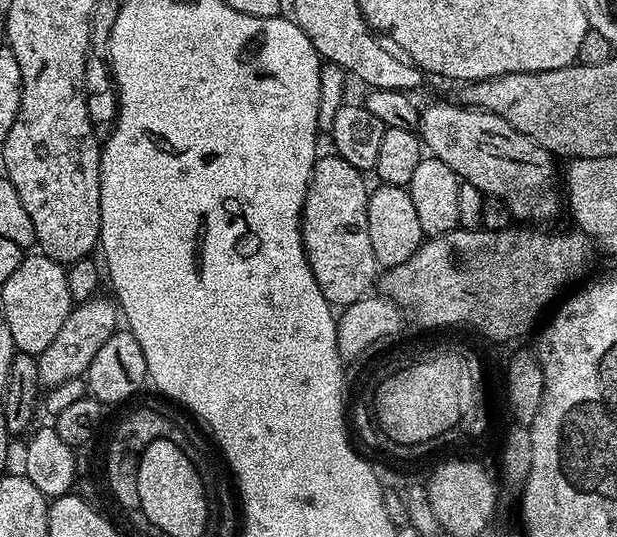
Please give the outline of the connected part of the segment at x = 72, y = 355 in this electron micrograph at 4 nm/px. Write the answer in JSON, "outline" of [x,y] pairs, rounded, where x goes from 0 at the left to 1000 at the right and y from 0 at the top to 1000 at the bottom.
{"outline":[[[157,549],[144,561],[128,562],[118,574],[107,601],[100,601],[100,616],[88,624],[88,639],[81,639],[81,646],[75,646],[75,654],[62,661],[66,719],[83,721],[107,713],[107,706],[136,702],[141,696],[152,661],[159,661],[159,646],[165,646],[165,639],[172,639],[172,631],[178,631],[178,624],[191,613],[191,575],[180,559],[177,561],[167,549]]]}

